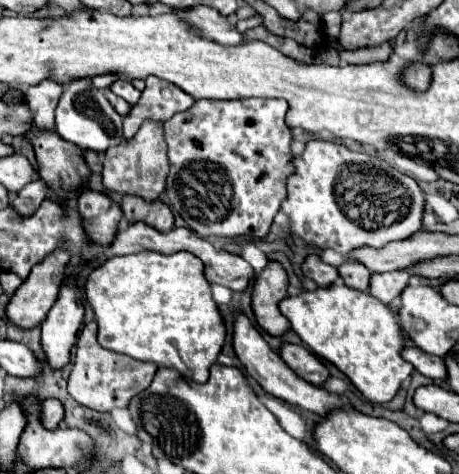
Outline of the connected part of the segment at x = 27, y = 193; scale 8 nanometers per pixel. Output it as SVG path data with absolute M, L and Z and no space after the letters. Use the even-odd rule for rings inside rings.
M41 180L31 182L17 194L17 198L11 202L11 206L13 206L13 210L17 210L17 214L27 218L39 208L39 204L43 202L45 192L47 192L47 184L45 182L41 182Z

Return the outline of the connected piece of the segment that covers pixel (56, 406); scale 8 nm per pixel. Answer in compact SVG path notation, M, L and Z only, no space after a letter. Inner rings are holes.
M43 400L41 402L41 414L39 420L47 430L55 430L59 426L59 422L63 420L63 404L59 400Z

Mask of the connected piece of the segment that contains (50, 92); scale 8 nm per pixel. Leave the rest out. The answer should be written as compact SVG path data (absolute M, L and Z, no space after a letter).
M45 80L37 86L29 86L25 90L27 106L33 112L33 124L39 130L53 130L55 128L55 106L59 102L59 94L63 94L63 86Z

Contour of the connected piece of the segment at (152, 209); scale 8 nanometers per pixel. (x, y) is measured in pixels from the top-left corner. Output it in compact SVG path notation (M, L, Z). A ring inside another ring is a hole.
M125 196L121 202L121 210L129 224L147 222L147 226L151 226L159 232L169 232L173 228L173 212L167 204L163 204L159 200L143 202L143 198Z

